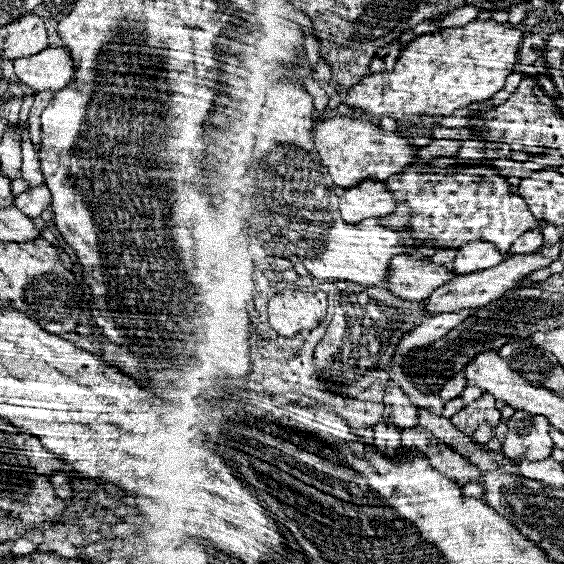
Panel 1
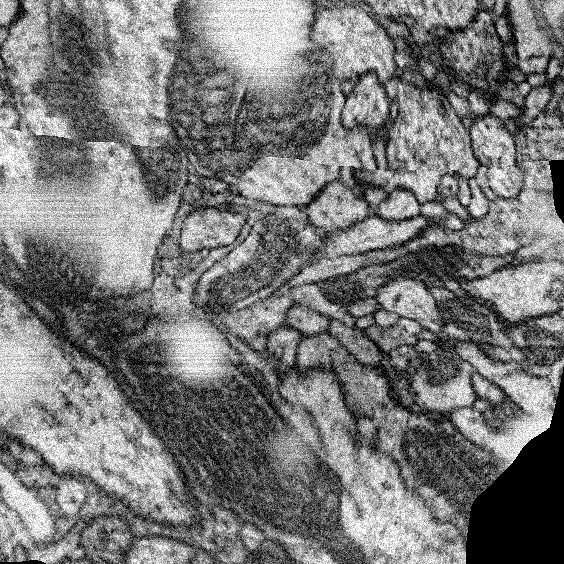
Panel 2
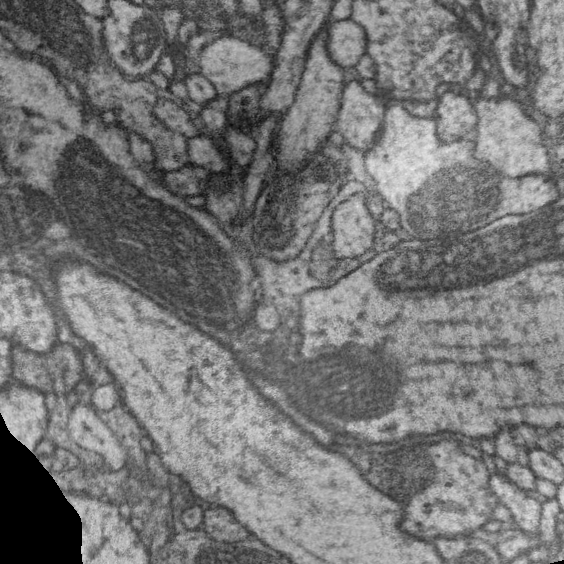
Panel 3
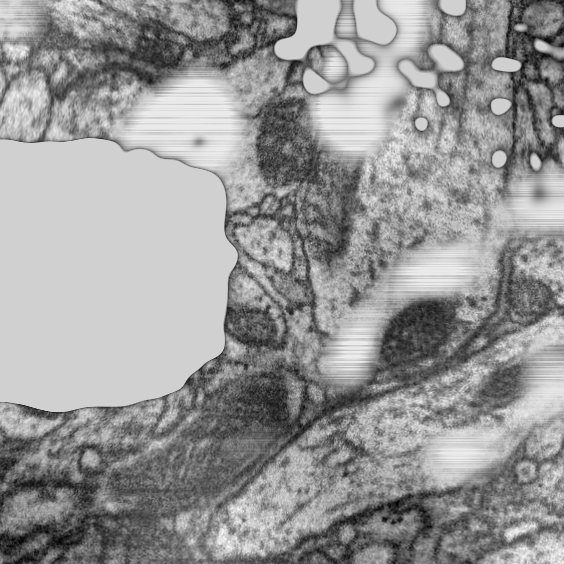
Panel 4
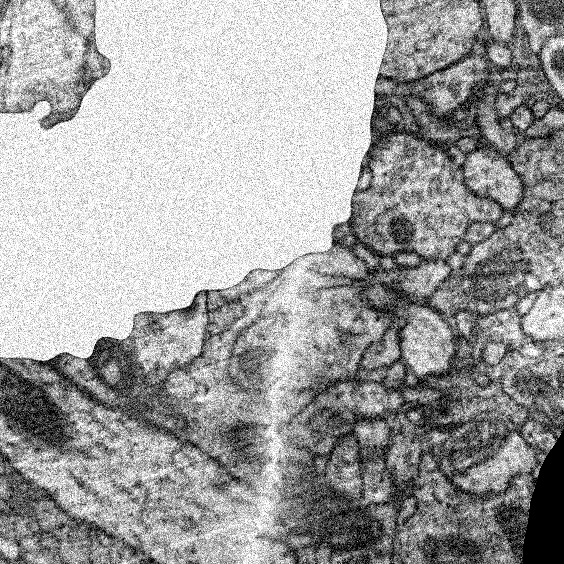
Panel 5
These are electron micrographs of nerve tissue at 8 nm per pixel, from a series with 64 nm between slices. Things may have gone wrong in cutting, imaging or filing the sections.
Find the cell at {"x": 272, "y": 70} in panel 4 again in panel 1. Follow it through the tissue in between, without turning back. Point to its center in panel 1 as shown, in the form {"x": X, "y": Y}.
{"x": 353, "y": 152}

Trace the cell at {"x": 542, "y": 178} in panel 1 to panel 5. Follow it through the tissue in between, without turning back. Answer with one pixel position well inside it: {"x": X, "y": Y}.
{"x": 487, "y": 174}

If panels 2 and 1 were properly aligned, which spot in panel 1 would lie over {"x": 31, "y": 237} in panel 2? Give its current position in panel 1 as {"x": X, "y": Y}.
{"x": 117, "y": 314}

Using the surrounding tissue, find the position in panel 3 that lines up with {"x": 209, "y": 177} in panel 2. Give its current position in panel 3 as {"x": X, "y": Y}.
{"x": 400, "y": 224}

